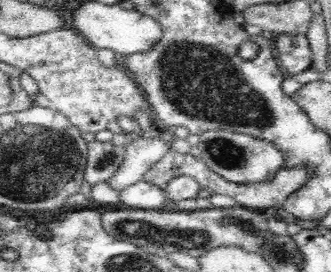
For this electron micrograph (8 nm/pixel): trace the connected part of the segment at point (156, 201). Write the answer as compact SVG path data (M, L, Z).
M140 180L140 182L118 191L120 203L140 210L162 210L165 194L166 192L163 192L161 188L157 188L145 180Z

